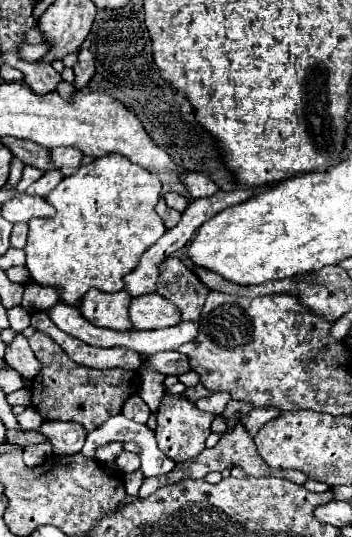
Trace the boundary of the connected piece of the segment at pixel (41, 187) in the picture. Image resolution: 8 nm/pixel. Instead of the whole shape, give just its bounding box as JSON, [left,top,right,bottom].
[26,169,64,197]

